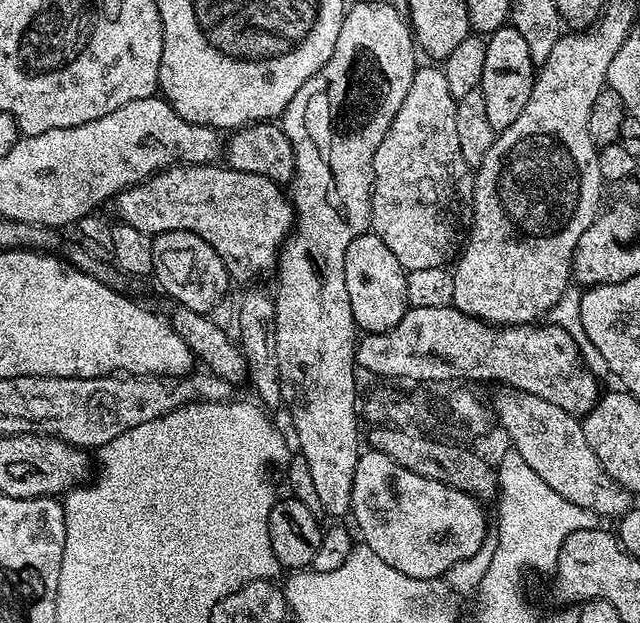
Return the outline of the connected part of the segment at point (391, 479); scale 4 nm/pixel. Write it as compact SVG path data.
M363 450L358 457L354 484L352 485L352 501L350 509L352 519L358 522L357 534L362 534L361 542L380 561L388 561L392 569L404 573L410 579L429 581L437 575L445 576L463 559L470 559L481 549L488 534L486 515L482 512L483 504L468 493L460 493L440 481L432 481L420 477L416 473L408 473L400 465L396 465L384 453Z

